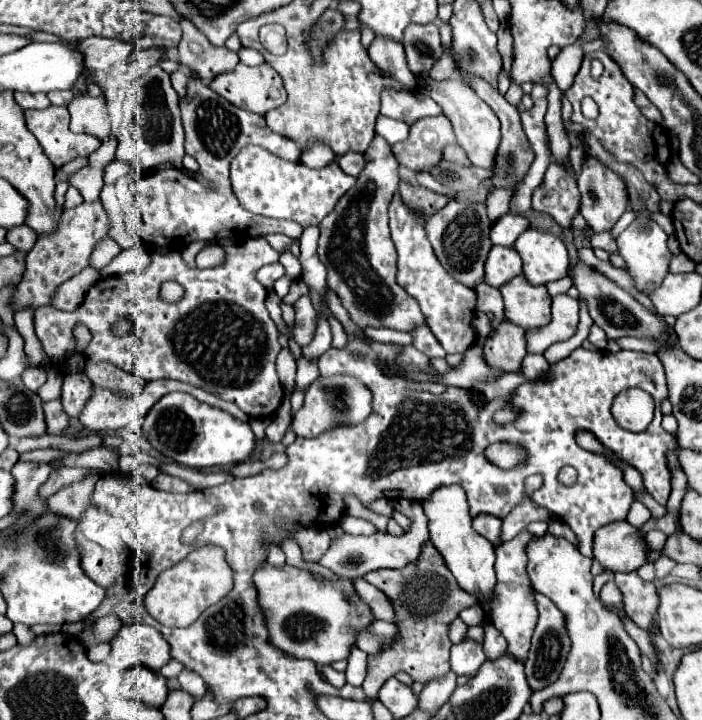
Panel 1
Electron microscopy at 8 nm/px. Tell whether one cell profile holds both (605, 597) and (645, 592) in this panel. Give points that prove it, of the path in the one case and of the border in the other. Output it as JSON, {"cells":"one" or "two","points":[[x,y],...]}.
{"cells":"two","points":[[613,580],[613,582],[618,586],[618,589],[621,593],[621,604],[623,606],[623,610]]}

